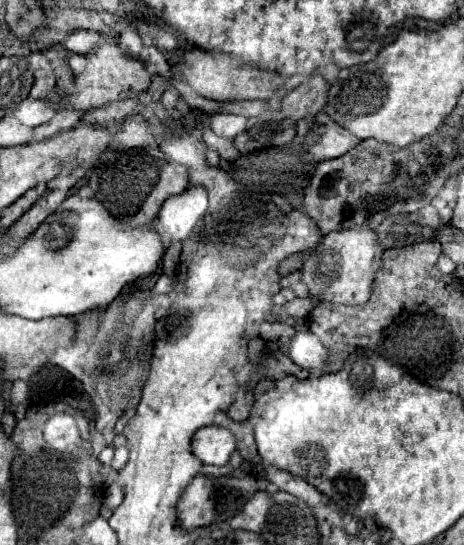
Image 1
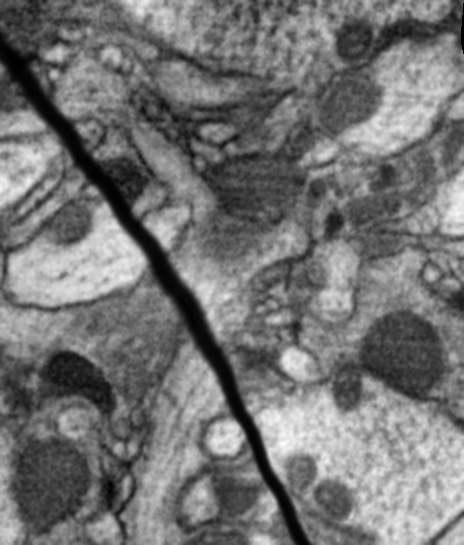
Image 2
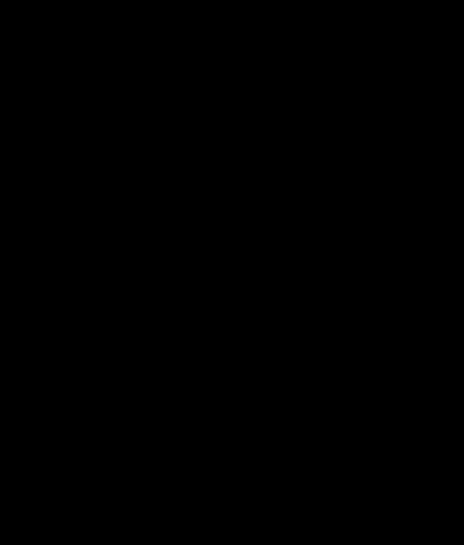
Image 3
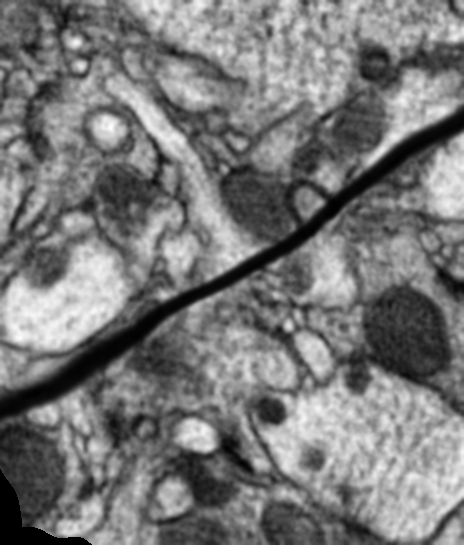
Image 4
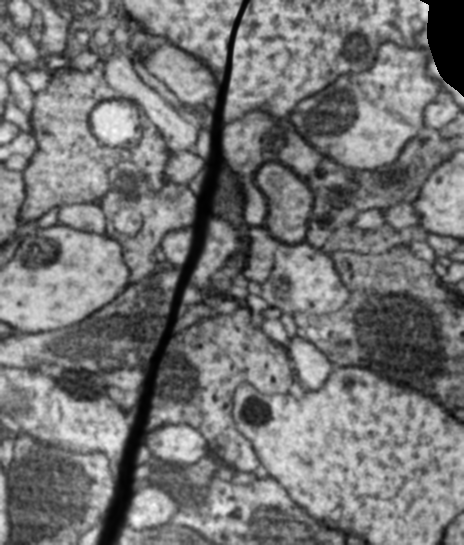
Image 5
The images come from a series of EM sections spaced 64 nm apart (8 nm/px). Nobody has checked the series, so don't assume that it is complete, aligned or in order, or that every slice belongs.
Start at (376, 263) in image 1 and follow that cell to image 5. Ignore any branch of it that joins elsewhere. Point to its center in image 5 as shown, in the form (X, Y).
(304, 283)

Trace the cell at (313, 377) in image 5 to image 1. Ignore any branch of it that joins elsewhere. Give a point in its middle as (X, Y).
(306, 350)

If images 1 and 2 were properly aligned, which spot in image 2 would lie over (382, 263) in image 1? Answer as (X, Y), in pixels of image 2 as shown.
(369, 271)

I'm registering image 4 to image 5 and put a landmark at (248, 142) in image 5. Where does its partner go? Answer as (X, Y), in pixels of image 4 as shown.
(275, 162)

